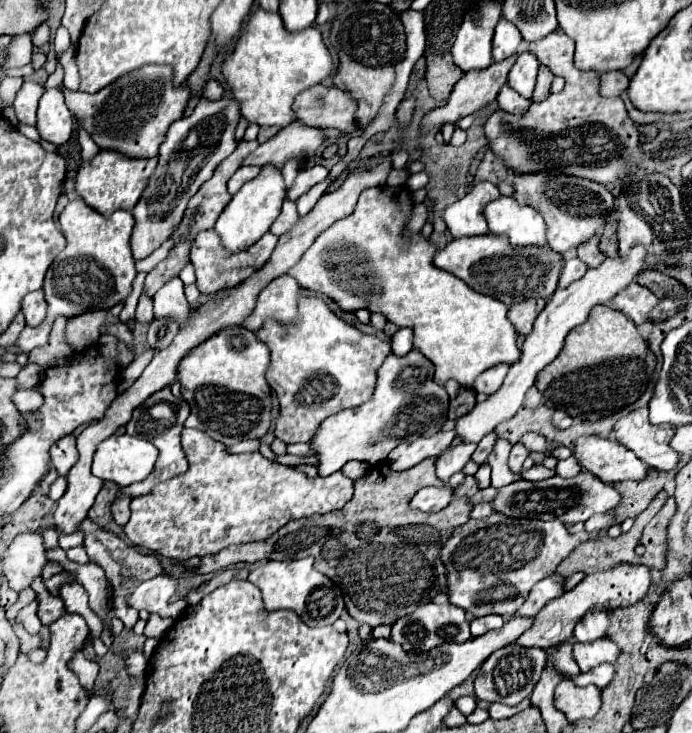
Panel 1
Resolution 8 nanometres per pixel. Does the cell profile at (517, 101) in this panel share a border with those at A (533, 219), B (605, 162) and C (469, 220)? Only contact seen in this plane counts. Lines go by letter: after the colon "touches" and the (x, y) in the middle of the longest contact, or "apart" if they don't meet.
A: apart
B: touches (516, 113)
C: apart

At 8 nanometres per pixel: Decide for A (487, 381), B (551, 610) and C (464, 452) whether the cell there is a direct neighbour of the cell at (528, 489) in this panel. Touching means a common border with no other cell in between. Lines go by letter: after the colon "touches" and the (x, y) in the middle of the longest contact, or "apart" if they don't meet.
A: apart
B: apart
C: apart

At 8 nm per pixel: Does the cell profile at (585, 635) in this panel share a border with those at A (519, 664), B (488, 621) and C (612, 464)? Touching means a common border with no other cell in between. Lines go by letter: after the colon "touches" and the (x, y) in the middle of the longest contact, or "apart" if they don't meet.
A: apart
B: apart
C: apart

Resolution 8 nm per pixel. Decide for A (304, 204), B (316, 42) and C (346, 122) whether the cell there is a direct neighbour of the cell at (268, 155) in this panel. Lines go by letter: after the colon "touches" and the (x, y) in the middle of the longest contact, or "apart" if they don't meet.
A: apart
B: touches (287, 125)
C: touches (311, 125)

